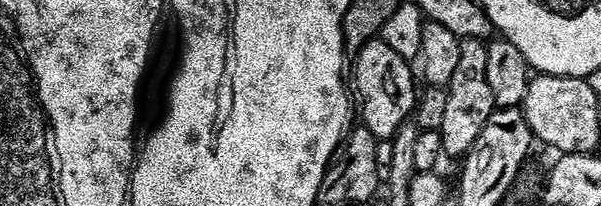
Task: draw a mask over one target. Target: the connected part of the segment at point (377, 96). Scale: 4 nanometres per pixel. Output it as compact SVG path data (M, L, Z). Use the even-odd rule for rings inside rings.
M377 39L355 54L356 61L356 89L354 85L354 101L358 106L358 113L364 116L363 128L368 129L378 139L391 139L396 132L406 124L418 109L418 88L416 77L412 74L413 66L394 47L390 47L383 39Z

